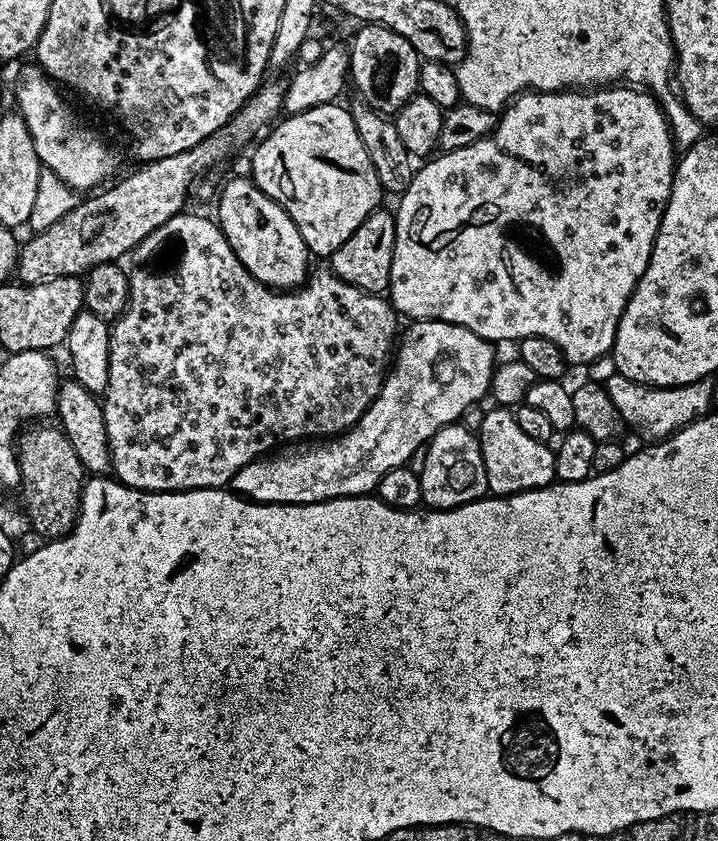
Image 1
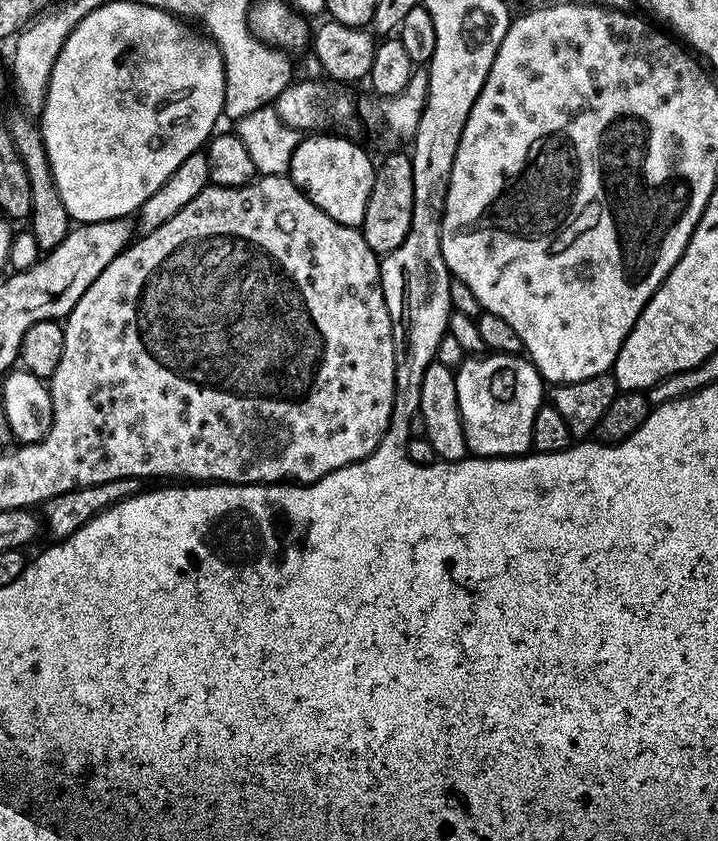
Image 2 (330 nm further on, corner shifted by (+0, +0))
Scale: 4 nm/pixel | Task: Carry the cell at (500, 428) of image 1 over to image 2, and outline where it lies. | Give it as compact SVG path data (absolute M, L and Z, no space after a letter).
M472 354L461 361L455 373L458 410L469 453L476 458L525 455L532 446L534 414L546 400L546 384L536 365L520 354Z

